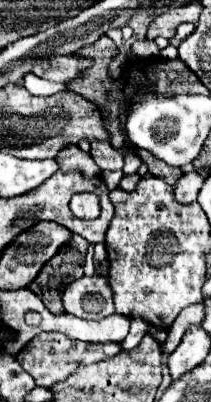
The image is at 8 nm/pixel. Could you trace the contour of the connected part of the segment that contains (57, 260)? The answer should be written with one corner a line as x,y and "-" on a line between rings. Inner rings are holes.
73,234
73,240
65,248
61,248
61,252
57,252
57,256
49,260
45,268
41,268
37,280
29,284
29,288
35,294
39,294
41,300
45,300
45,306
51,312
57,312
57,314
63,312
61,292
69,282
83,276
87,248
89,248
89,242
83,236

